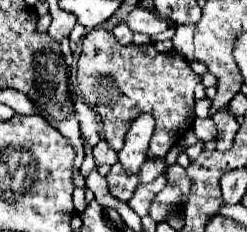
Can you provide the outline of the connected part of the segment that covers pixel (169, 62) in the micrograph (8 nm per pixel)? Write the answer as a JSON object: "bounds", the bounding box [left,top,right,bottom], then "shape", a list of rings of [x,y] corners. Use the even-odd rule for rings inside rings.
{"bounds":[78,28,202,156],"shape":[[[104,28],[90,30],[82,42],[82,54],[78,58],[78,86],[88,106],[92,106],[104,126],[104,140],[110,144],[114,152],[120,152],[124,146],[124,136],[130,128],[130,124],[144,112],[150,112],[156,118],[156,128],[160,136],[160,144],[164,150],[164,156],[168,150],[184,136],[184,132],[194,122],[194,88],[202,82],[202,76],[196,74],[190,68],[190,62],[178,54],[178,52],[158,52],[154,44],[148,46],[120,46],[112,32],[106,32]]]}

